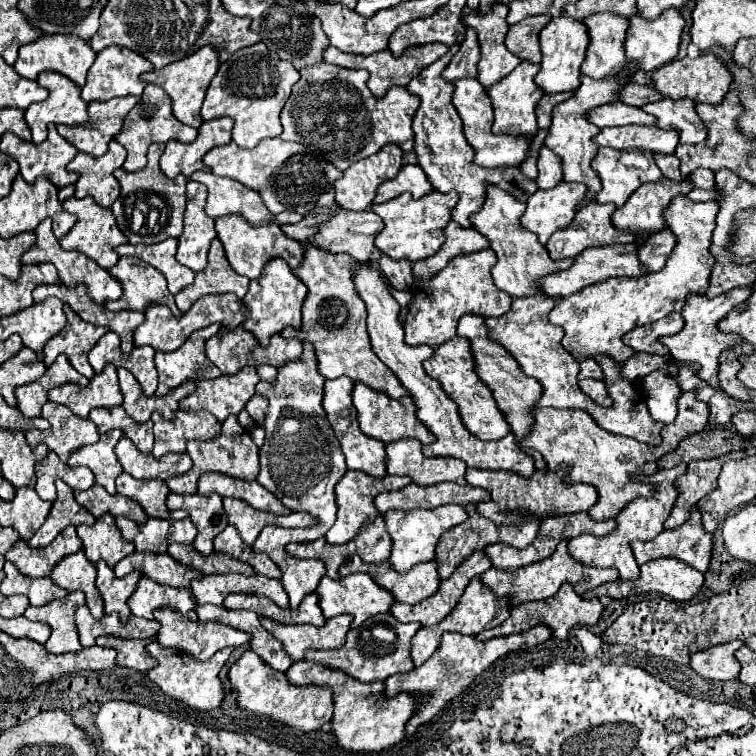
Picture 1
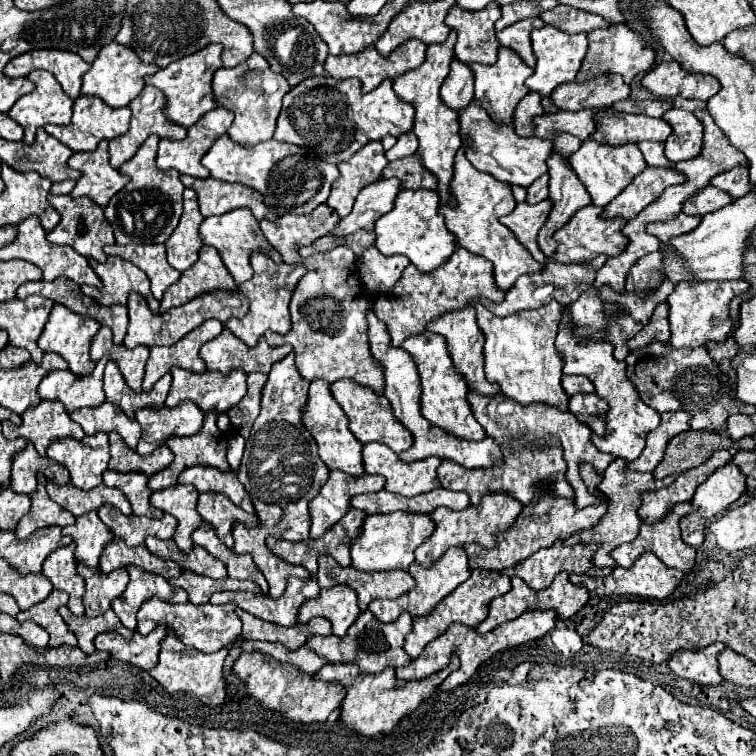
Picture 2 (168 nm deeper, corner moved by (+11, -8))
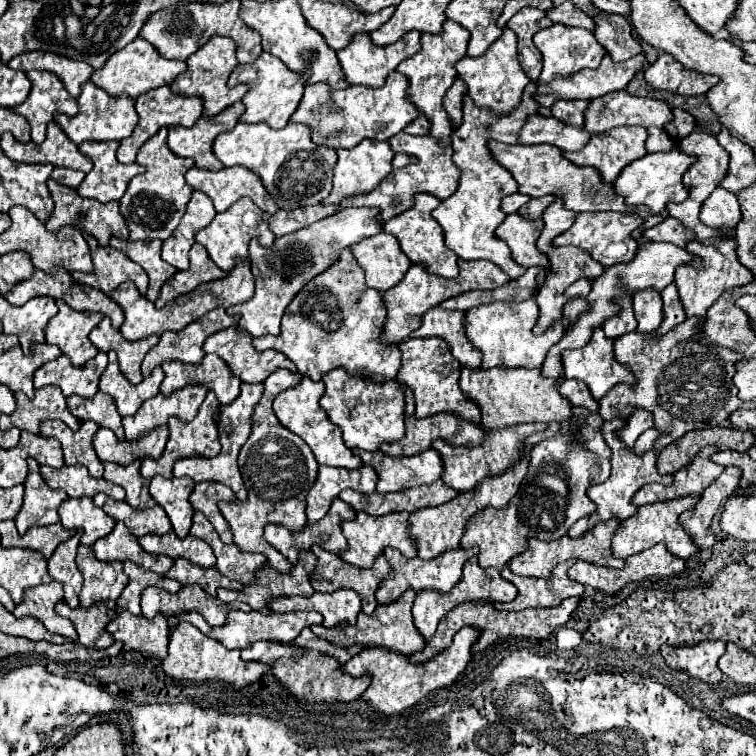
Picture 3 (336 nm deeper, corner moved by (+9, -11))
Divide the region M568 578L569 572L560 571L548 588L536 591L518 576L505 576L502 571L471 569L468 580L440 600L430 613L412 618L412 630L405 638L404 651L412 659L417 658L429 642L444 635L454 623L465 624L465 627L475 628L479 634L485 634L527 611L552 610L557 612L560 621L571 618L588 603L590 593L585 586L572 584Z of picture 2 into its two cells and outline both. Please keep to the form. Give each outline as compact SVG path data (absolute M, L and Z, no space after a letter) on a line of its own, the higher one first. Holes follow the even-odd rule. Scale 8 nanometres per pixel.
M471 569L468 580L462 582L451 594L440 600L430 613L412 618L412 630L405 638L404 651L412 659L417 658L429 642L432 642L438 636L444 635L448 627L454 623L461 623L465 624L465 627L475 628L488 616L490 602L499 596L504 596L510 589L511 576L505 576L502 571Z
M560 571L548 588L536 591L533 588L529 588L518 576L511 577L510 591L504 594L504 596L499 596L490 602L488 616L475 627L476 632L479 634L491 632L494 628L500 626L500 624L512 621L527 611L552 610L557 612L557 617L560 621L573 617L576 612L588 603L590 593L585 586L582 586L582 584L572 584L568 578L569 572Z

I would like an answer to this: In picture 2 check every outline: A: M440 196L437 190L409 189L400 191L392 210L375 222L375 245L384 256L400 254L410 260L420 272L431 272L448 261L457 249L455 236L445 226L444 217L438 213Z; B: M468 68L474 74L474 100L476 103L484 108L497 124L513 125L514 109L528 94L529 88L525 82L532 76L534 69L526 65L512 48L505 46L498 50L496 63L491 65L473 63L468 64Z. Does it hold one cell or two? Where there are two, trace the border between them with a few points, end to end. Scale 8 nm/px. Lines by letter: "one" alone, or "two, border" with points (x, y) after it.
A: one
B: one

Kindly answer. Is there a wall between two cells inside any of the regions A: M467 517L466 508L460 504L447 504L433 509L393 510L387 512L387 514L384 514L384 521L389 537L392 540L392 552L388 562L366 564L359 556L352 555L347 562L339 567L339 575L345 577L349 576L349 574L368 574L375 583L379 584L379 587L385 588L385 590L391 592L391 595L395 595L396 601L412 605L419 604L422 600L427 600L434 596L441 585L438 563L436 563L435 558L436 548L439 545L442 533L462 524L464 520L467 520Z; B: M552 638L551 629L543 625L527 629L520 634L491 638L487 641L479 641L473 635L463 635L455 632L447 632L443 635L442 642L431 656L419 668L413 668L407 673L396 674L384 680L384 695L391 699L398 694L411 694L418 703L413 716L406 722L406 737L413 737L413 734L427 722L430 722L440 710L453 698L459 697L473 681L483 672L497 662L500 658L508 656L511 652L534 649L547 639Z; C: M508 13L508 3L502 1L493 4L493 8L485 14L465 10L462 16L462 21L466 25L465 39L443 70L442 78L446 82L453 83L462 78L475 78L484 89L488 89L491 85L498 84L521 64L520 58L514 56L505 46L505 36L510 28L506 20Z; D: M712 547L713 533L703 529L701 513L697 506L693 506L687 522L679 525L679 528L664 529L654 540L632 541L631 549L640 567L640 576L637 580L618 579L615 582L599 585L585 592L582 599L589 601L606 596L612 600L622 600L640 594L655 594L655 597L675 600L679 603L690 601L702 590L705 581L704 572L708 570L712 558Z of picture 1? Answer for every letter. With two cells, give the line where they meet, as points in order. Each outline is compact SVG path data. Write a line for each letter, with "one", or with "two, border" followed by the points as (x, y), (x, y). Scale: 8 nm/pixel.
A: two, border (434, 561), (422, 561), (405, 572), (396, 571), (388, 562)
B: one
C: two, border (466, 26), (469, 25), (476, 32), (478, 40), (479, 58), (476, 63), (476, 78)
D: two, border (639, 566), (658, 557), (675, 557), (703, 573)

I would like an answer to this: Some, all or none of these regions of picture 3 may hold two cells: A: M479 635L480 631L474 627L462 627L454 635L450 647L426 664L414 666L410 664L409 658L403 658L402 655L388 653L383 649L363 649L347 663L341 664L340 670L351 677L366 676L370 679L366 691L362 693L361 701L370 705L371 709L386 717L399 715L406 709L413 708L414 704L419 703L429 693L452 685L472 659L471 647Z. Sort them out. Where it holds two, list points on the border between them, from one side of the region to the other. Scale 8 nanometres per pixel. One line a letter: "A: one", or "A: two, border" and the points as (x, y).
A: one

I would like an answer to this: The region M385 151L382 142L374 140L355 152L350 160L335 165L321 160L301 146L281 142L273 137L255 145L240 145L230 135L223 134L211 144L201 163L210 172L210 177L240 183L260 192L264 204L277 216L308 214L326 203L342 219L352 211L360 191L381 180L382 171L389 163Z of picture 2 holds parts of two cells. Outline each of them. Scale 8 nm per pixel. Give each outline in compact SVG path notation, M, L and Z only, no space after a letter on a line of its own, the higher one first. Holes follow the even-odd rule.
M223 134L211 144L210 150L202 157L201 163L210 172L210 177L220 181L240 183L260 192L264 204L277 216L288 213L308 214L320 204L326 203L326 199L330 196L332 182L335 182L339 176L337 165L321 160L319 156L315 156L315 153L301 146L281 142L273 137L255 145L240 145L234 142L230 135Z
M374 140L355 152L350 160L337 164L339 176L332 182L326 205L336 210L340 219L348 216L360 191L381 180L382 171L388 166L381 141Z

